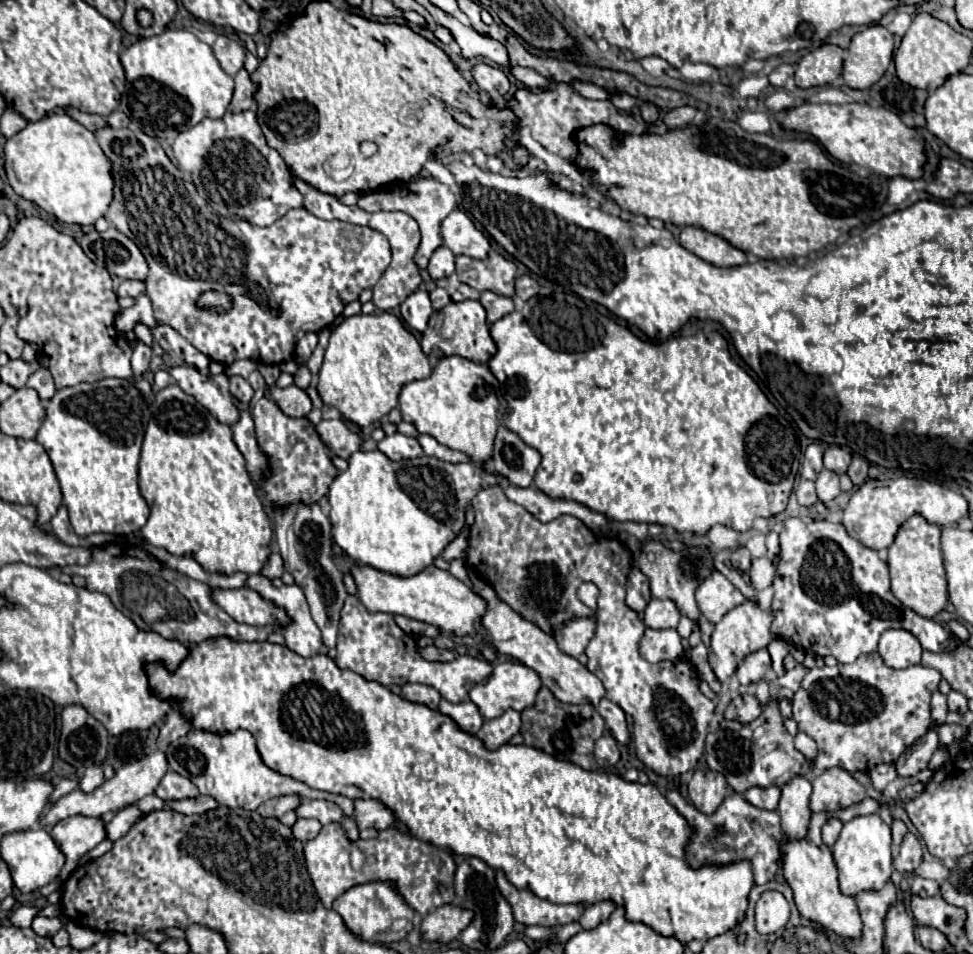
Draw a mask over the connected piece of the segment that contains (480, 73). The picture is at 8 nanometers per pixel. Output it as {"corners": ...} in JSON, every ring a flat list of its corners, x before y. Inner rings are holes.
{"corners":[[475,65,473,79,479,85,479,89,483,89,491,99,499,99,507,95,511,87,505,71,499,67,491,67,491,65]]}

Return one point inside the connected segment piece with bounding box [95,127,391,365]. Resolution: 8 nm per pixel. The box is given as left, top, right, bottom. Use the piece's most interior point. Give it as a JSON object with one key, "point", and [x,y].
{"point":[297,275]}

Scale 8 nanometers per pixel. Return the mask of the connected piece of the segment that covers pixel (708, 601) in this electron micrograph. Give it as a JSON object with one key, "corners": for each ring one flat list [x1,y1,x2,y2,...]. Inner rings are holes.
{"corners":[[713,571,713,575,699,585,695,597,703,617,709,623,719,623,727,611,745,603,741,591,719,571]]}

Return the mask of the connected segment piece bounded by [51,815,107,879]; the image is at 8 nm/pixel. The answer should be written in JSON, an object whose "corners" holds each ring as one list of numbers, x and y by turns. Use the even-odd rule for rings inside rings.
{"corners":[[75,815,59,821,51,829,51,837,67,857,65,863,65,879,67,879,79,867,81,857,87,855,93,847,97,847,103,839,107,839,107,825,101,817]]}

